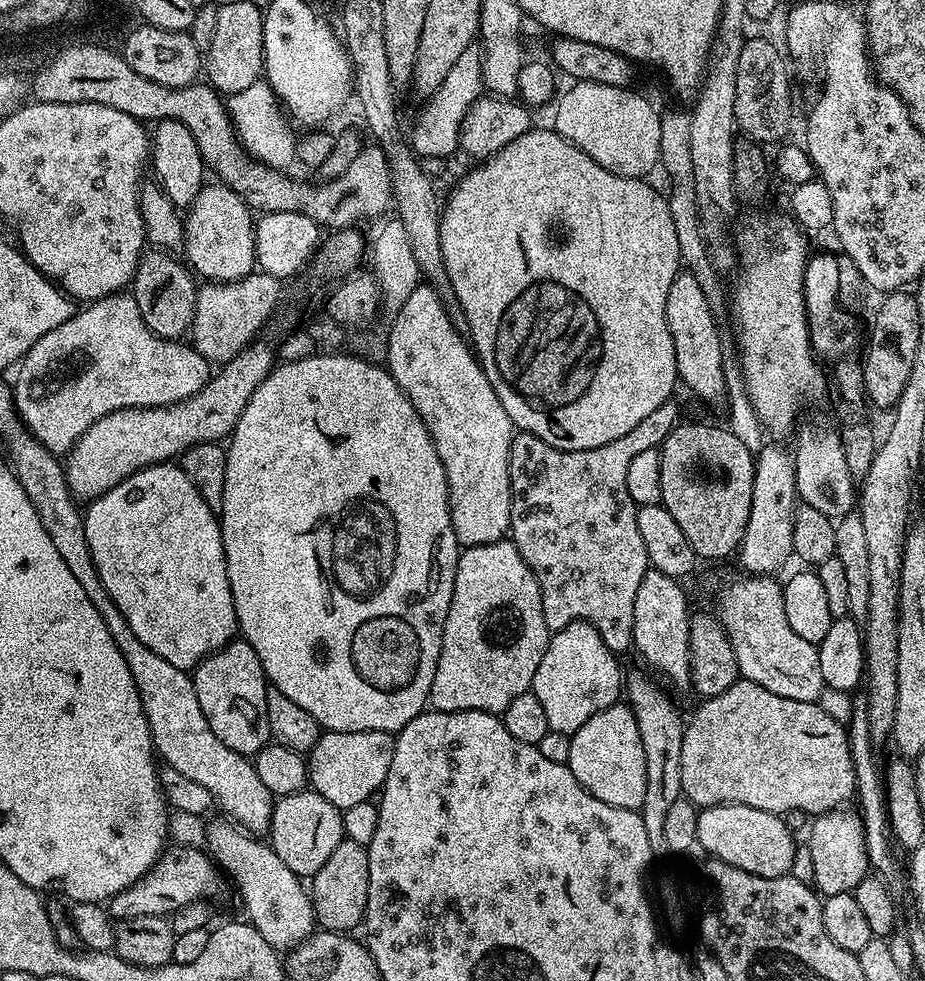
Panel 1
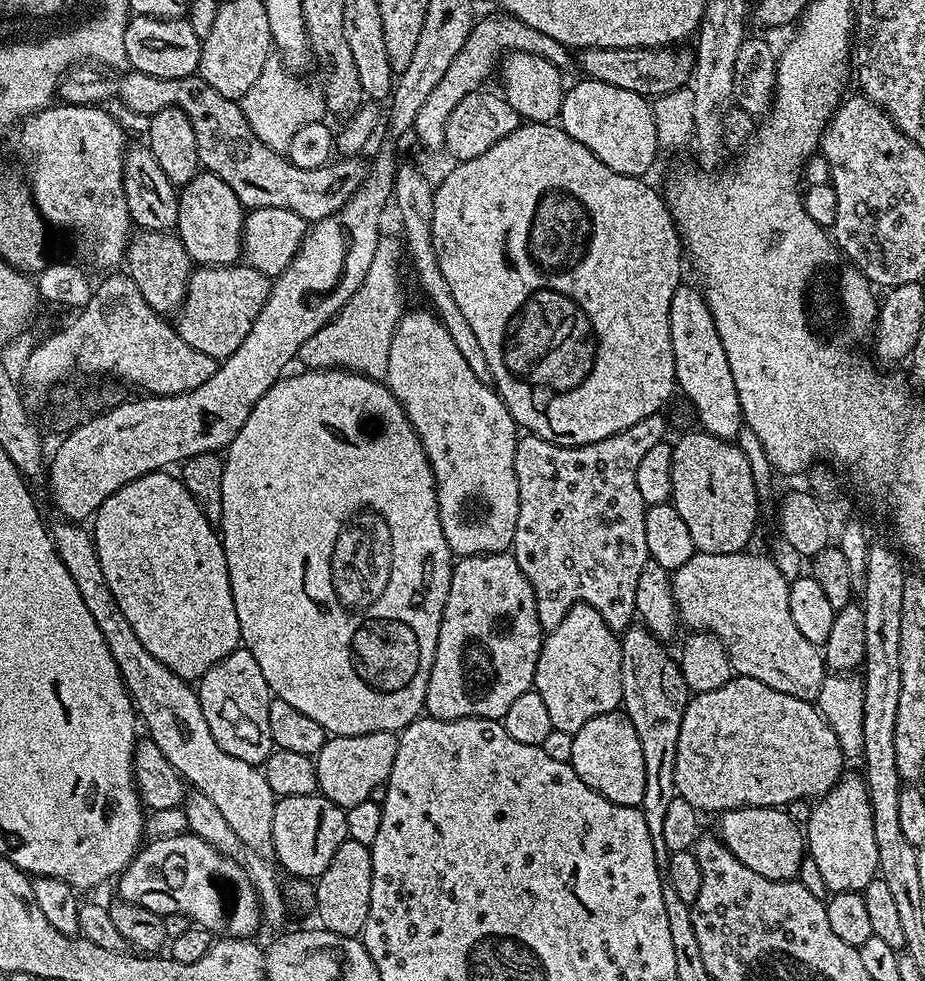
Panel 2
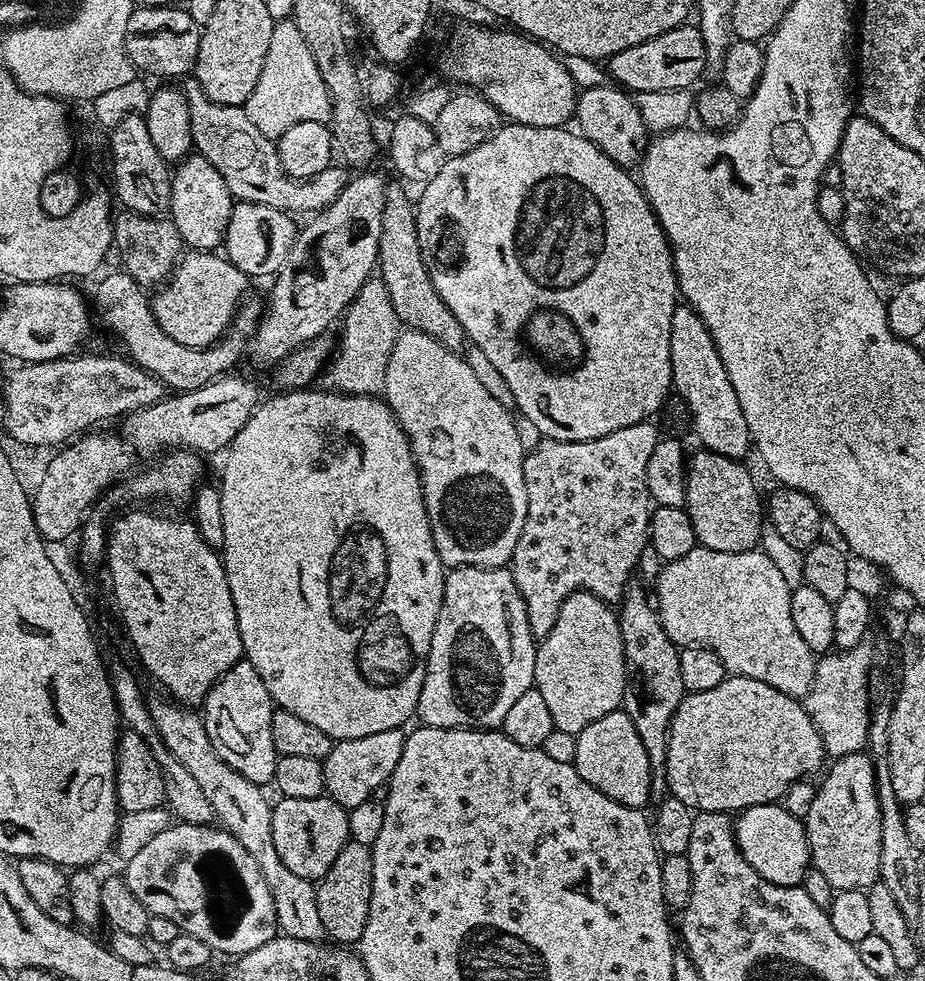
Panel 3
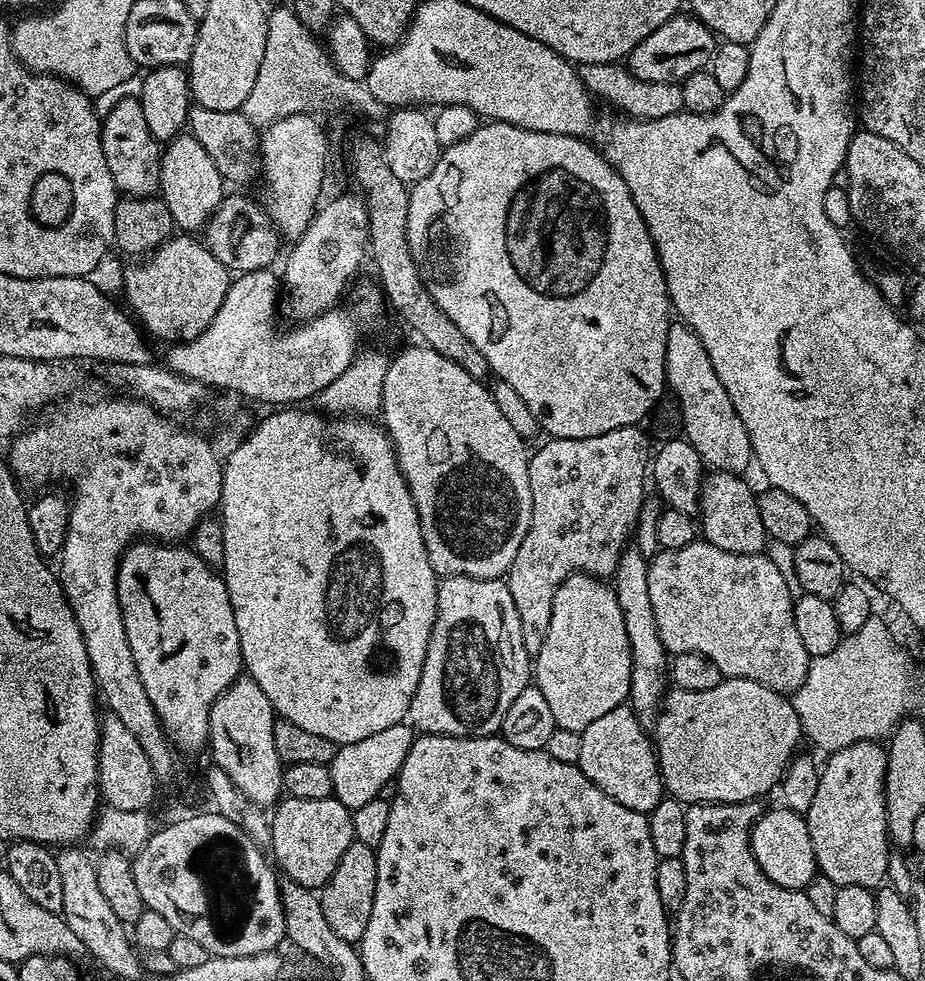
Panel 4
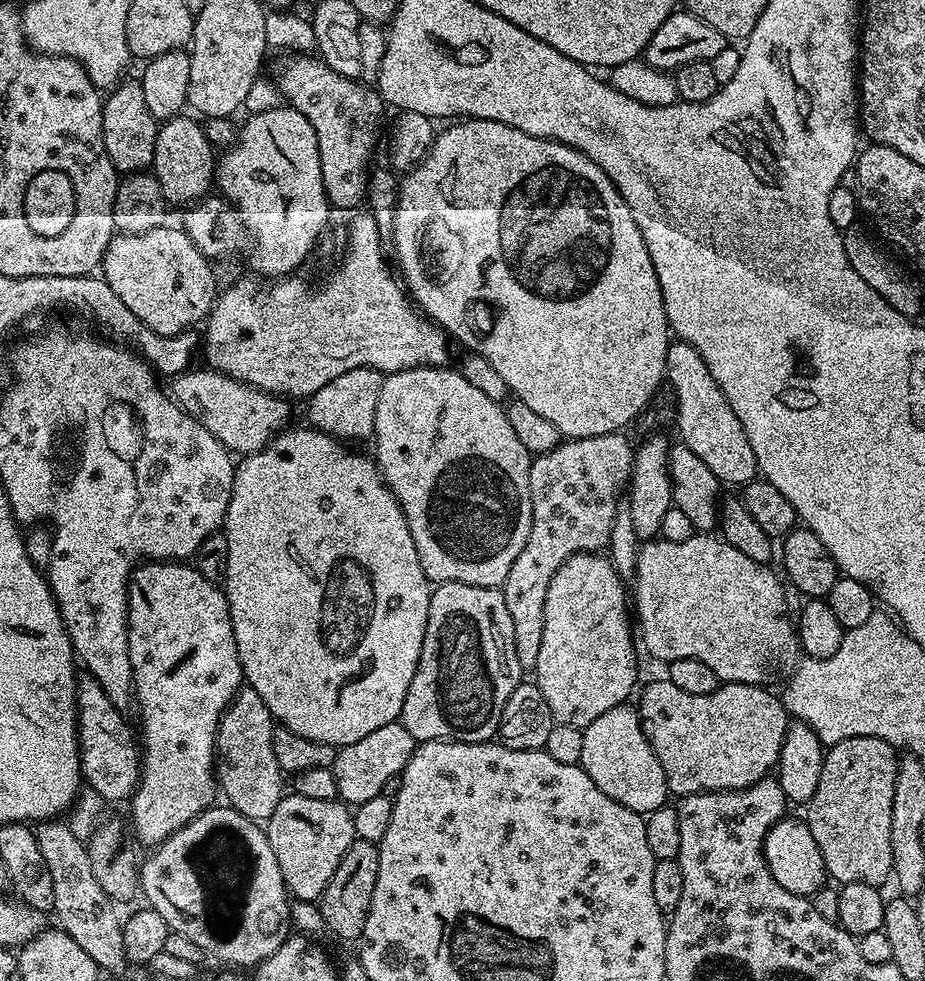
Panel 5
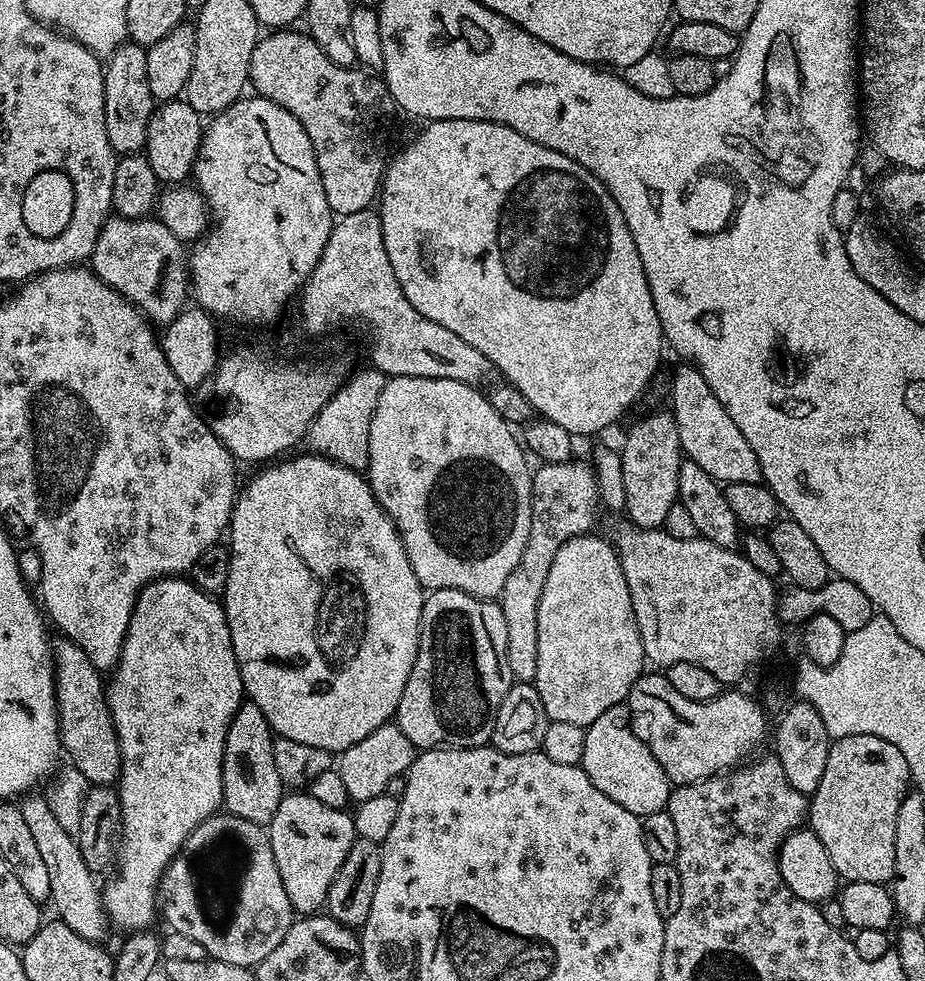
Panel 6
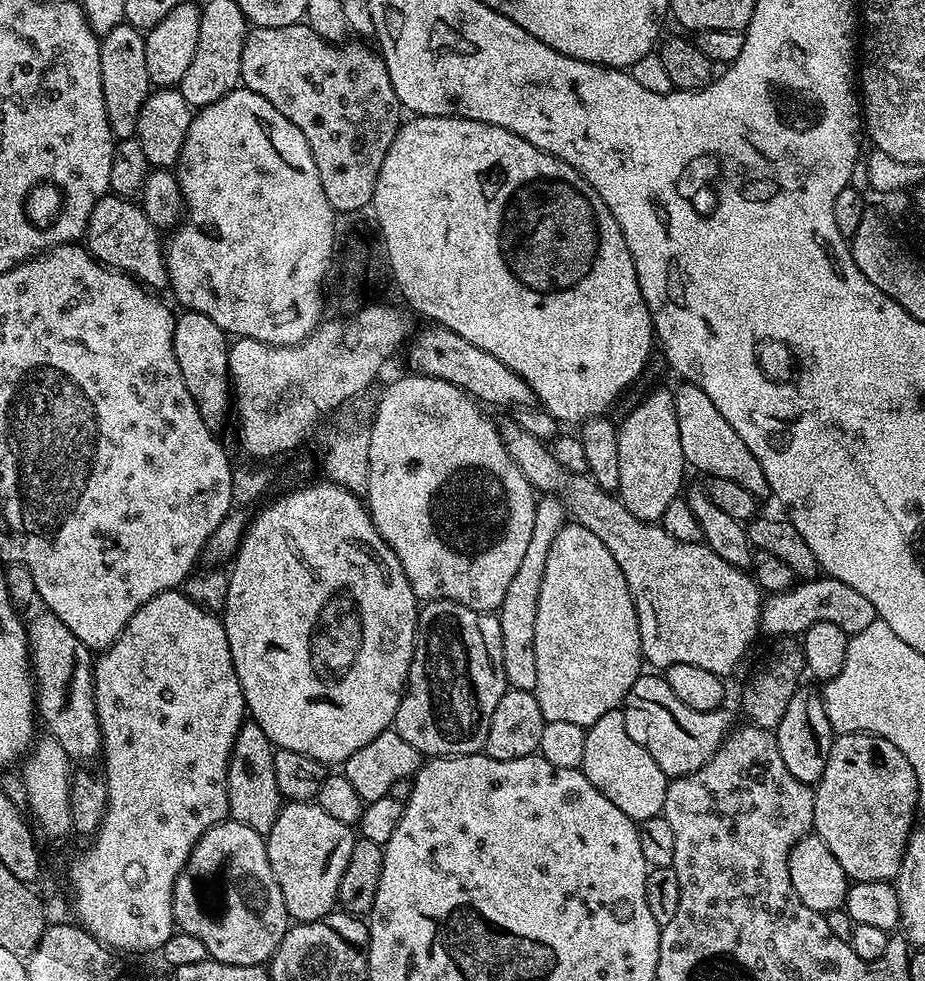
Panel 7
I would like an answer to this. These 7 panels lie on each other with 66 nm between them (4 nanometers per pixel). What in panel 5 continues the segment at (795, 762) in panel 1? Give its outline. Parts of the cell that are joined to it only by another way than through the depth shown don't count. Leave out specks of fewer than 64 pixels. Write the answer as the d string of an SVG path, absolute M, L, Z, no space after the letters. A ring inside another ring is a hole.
M667 678L652 680L644 689L641 687L638 711L644 737L650 742L662 770L666 774L669 793L683 798L699 792L725 792L727 788L748 788L765 779L768 772L780 762L780 751L786 738L790 717L784 708L784 701L767 687L759 684L721 683L710 694L686 694L678 690Z

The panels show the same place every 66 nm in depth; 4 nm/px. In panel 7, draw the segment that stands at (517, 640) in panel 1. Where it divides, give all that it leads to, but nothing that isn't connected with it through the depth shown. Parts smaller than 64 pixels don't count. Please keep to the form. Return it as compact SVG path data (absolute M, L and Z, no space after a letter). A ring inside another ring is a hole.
M430 600L416 617L416 645L408 671L404 696L396 711L394 731L406 738L425 757L474 756L483 749L490 730L490 718L504 693L509 691L502 666L502 630L499 615L479 612L453 600Z

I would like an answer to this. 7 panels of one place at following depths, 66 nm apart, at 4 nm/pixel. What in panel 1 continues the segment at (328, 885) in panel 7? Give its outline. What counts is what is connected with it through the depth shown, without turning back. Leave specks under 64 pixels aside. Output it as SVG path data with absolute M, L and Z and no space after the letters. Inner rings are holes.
M305 790L281 796L273 803L270 843L278 858L282 858L282 862L286 862L286 866L290 866L296 876L310 878L322 870L326 858L334 854L334 849L344 839L344 813L326 802L322 794Z

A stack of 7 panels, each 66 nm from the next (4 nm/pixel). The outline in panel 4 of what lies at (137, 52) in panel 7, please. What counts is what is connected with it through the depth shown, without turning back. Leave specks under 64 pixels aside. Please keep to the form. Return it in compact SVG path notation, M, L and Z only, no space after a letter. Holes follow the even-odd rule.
M135 95L120 100L108 113L103 113L100 125L102 154L106 154L106 166L114 178L117 193L125 197L156 196L160 190L161 141L150 134L142 106Z

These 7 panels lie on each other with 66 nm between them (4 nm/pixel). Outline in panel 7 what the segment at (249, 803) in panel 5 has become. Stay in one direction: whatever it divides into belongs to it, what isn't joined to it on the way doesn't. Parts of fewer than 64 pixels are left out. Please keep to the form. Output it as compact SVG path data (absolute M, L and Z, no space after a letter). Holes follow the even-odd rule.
M245 722L234 738L228 763L228 816L266 834L274 826L282 807L278 782L274 778L274 749L262 726Z

